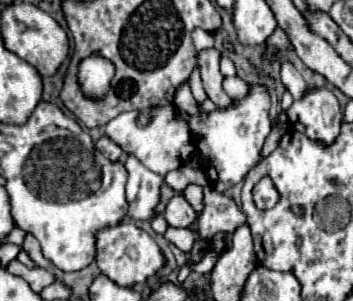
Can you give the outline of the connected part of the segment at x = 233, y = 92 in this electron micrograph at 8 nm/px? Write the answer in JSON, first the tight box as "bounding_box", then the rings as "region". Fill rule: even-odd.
{"bounding_box":[223,76,249,98],"region":[[[227,76],[227,78],[223,80],[223,88],[225,88],[225,92],[227,92],[231,98],[245,98],[247,92],[249,92],[247,84],[245,84],[239,76]]]}

